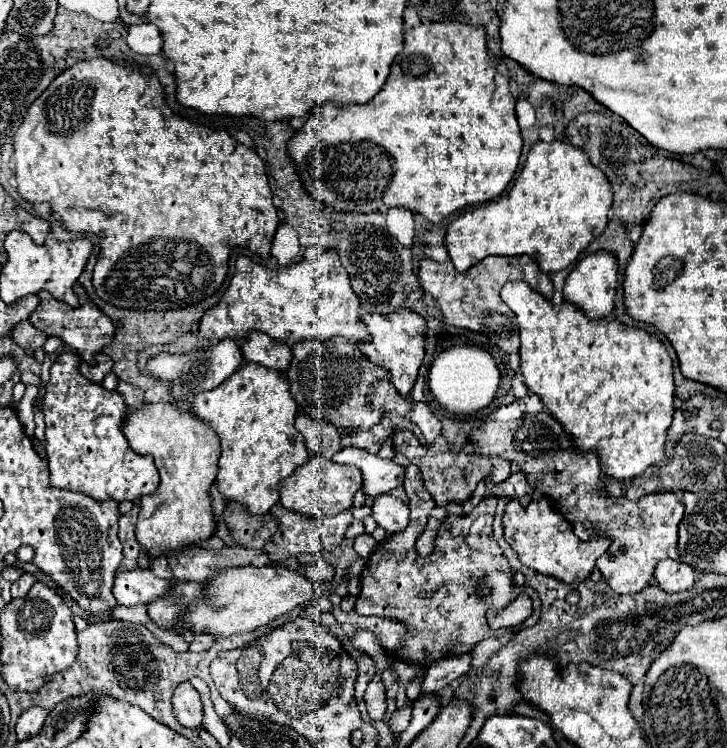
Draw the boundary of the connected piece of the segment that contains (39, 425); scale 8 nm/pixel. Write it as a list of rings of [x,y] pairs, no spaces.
[[[42,406],[34,408],[35,438],[44,441],[45,421]]]

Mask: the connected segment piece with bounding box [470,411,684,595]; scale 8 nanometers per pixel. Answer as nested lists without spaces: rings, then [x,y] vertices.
[[[540,411],[540,413],[524,413],[518,421],[514,423],[498,423],[498,421],[486,421],[482,423],[470,437],[476,443],[476,453],[484,453],[484,455],[504,455],[510,461],[518,463],[518,469],[526,473],[528,483],[532,487],[538,485],[538,489],[548,495],[556,507],[560,509],[560,513],[572,523],[576,535],[580,539],[588,539],[592,533],[598,535],[606,535],[612,539],[612,545],[608,547],[608,551],[604,555],[600,555],[598,559],[598,569],[602,571],[604,581],[620,595],[624,593],[638,593],[642,589],[646,589],[648,585],[652,585],[654,581],[654,569],[656,563],[662,559],[678,559],[680,551],[678,551],[678,523],[684,515],[684,505],[682,501],[670,493],[650,493],[644,495],[640,501],[622,501],[622,503],[612,503],[612,497],[604,491],[604,483],[600,479],[600,463],[598,463],[598,455],[594,451],[584,451],[580,453],[572,443],[572,435],[564,431],[564,427],[560,427],[560,421],[552,417],[552,413],[548,411]]]

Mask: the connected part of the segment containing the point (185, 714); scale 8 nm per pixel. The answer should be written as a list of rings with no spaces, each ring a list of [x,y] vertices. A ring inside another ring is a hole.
[[[180,683],[172,693],[172,713],[176,721],[188,729],[202,727],[202,701],[198,691],[188,683]]]

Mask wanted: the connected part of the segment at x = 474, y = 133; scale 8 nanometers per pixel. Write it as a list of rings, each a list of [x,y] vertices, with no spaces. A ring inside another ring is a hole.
[[[432,21],[432,23],[422,23],[422,25],[406,31],[404,49],[400,55],[396,55],[382,91],[378,91],[372,101],[368,101],[366,105],[336,105],[332,101],[318,105],[316,109],[312,109],[306,125],[290,139],[288,149],[296,161],[296,169],[298,169],[298,175],[302,179],[304,187],[314,195],[314,199],[318,203],[332,205],[336,211],[358,211],[358,213],[372,213],[372,211],[390,209],[390,207],[406,207],[410,211],[420,213],[428,221],[436,223],[436,221],[446,219],[450,213],[454,213],[462,207],[486,203],[486,201],[498,197],[506,189],[506,185],[510,183],[510,179],[516,173],[518,159],[522,153],[522,137],[520,137],[520,127],[516,121],[514,107],[516,107],[516,99],[510,93],[508,79],[498,75],[496,63],[488,57],[486,27],[468,25],[468,23],[460,23],[460,21]]]

